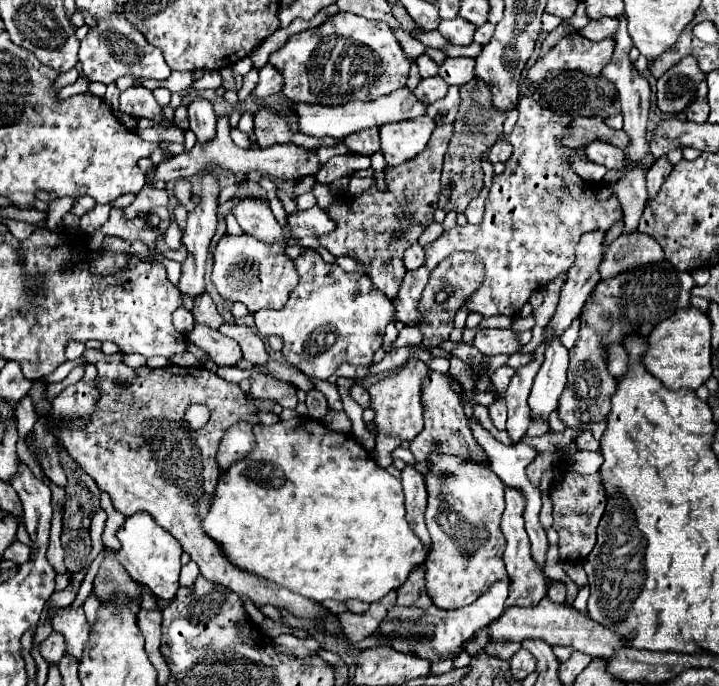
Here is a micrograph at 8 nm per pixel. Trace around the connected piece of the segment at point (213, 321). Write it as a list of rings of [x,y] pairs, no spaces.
[[[203,293],[201,297],[195,299],[195,305],[193,305],[191,313],[193,313],[197,323],[203,323],[203,325],[207,325],[211,329],[219,329],[221,323],[223,323],[223,317],[219,315],[217,307],[213,305],[213,301],[211,301],[211,297],[207,293]]]

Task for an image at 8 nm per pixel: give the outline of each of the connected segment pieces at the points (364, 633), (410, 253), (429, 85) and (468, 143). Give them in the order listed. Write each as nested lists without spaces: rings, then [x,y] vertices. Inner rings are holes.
[[[393,591],[385,599],[381,599],[377,603],[371,603],[369,609],[363,615],[353,615],[349,611],[337,615],[343,639],[347,643],[357,643],[357,641],[369,637],[377,629],[377,625],[385,619],[387,609],[395,605],[395,599],[397,599],[397,593]]]
[[[419,243],[411,245],[411,247],[405,251],[405,257],[403,257],[407,269],[417,269],[417,267],[423,263],[423,259],[425,259],[425,255],[423,255],[423,247],[421,247]]]
[[[437,75],[437,77],[421,79],[421,83],[417,85],[417,89],[413,93],[423,105],[431,105],[431,103],[435,103],[447,95],[447,87],[449,85]]]
[[[473,79],[471,87],[467,87],[467,83],[461,87],[461,105],[459,105],[457,119],[453,123],[455,135],[449,143],[449,149],[445,153],[445,163],[443,163],[439,209],[463,213],[469,201],[479,195],[479,191],[483,189],[483,169],[481,169],[483,153],[501,137],[505,119],[507,115],[497,115],[489,107],[489,89],[485,87],[485,83]]]

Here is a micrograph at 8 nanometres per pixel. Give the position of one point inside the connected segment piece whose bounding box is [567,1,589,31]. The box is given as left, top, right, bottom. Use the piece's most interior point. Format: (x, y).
(579, 19)

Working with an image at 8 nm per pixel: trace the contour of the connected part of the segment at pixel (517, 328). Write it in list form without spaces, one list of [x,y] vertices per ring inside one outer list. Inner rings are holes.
[[[529,315],[529,317],[513,317],[513,323],[511,323],[511,331],[515,333],[521,333],[521,331],[527,331],[527,329],[533,329],[535,325],[535,317]]]

